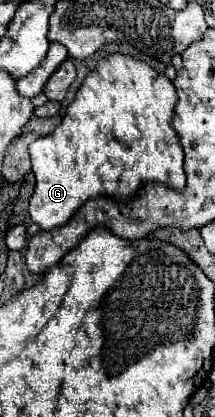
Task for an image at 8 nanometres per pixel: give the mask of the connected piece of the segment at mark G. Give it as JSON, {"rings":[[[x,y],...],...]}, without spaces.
{"rings":[[[112,54],[106,60],[100,60],[82,82],[76,100],[68,106],[60,126],[56,126],[54,132],[50,132],[46,138],[38,138],[30,144],[32,172],[36,176],[34,194],[28,206],[32,222],[38,224],[40,230],[52,230],[66,224],[70,216],[74,216],[74,212],[90,198],[106,196],[116,202],[130,202],[148,182],[182,190],[186,186],[182,168],[184,152],[180,136],[172,128],[176,104],[178,96],[174,92],[174,84],[148,64],[124,54]]]}

